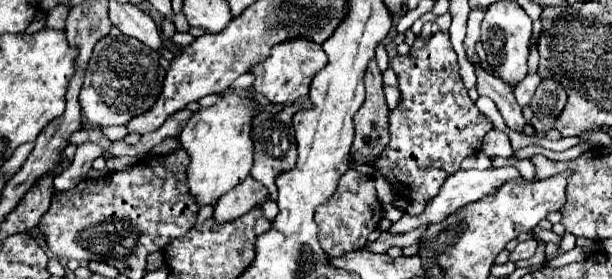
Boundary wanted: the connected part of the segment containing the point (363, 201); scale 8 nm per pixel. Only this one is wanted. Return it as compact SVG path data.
M349 169L341 177L335 195L315 213L315 221L319 225L319 243L329 257L341 257L349 251L357 251L367 243L369 233L377 229L381 217L383 205L377 201L375 181L355 169Z

